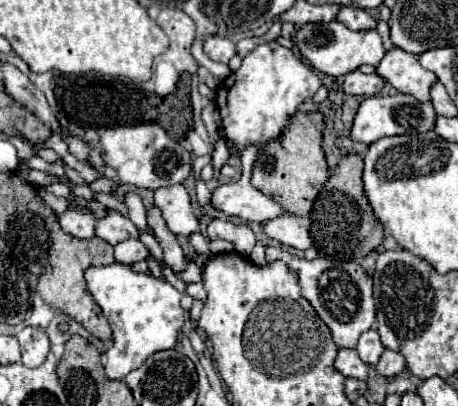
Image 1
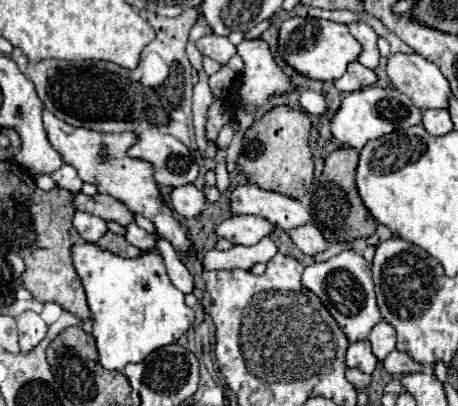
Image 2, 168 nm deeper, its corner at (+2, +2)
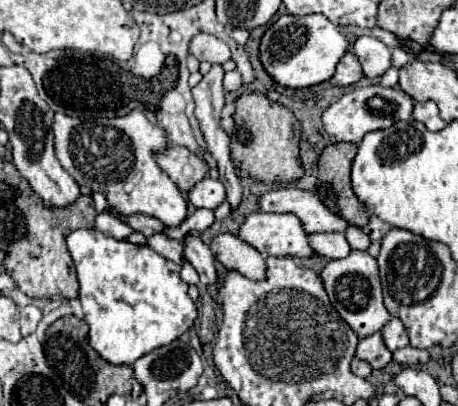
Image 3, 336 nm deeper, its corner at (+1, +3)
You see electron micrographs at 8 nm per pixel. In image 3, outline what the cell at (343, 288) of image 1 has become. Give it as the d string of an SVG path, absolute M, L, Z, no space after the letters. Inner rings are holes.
M353 250L347 258L331 260L323 268L321 280L329 294L331 304L341 314L341 318L353 328L353 332L357 332L359 338L379 332L389 322L391 314L387 314L387 308L383 304L383 290L381 290L377 260L369 252Z

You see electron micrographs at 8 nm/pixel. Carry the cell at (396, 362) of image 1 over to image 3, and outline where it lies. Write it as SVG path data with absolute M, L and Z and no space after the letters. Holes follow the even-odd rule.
M405 346L405 348L399 348L393 352L393 360L399 364L405 364L405 366L423 366L431 360L431 356L427 350Z

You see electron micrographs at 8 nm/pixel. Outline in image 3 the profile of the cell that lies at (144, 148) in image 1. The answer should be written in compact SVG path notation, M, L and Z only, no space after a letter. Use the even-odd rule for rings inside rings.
M173 146L167 152L157 156L157 162L161 166L161 170L177 184L177 188L181 192L189 192L199 180L203 180L207 176L207 162L203 158L199 158L197 154L189 152L187 148L179 148Z

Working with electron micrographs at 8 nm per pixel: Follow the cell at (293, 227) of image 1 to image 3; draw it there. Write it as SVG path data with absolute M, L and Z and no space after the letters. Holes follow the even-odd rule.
M329 232L329 234L311 234L309 236L311 248L325 258L345 258L351 254L351 246L343 232Z

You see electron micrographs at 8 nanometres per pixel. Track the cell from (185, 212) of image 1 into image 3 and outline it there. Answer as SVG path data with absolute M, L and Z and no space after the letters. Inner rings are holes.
M203 178L201 182L197 182L193 186L193 190L189 192L189 202L195 208L209 208L215 210L223 200L227 198L225 194L225 186L221 180L213 180L213 178Z

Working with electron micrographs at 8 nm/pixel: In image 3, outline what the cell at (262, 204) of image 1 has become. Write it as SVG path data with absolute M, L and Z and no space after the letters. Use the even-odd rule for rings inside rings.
M295 186L267 192L259 202L263 212L289 212L301 218L303 228L309 234L315 232L345 232L349 222L339 214L333 214L313 192Z

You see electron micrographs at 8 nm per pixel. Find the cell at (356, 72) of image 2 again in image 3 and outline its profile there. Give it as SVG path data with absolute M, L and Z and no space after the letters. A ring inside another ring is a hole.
M347 52L341 58L341 62L337 64L335 74L331 78L331 84L335 84L335 86L349 86L349 84L359 82L361 76L363 76L363 72L361 72L361 64L359 64L357 56L353 52Z

